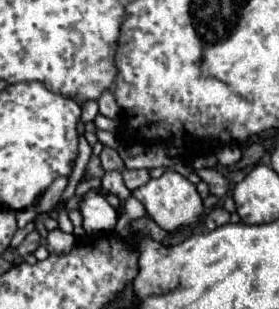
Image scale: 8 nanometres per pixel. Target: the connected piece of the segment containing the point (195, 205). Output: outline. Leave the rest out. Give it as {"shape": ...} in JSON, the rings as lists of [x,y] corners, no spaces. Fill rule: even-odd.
{"shape":[[[165,172],[161,178],[151,178],[147,184],[131,192],[147,210],[147,214],[169,234],[183,228],[195,228],[203,216],[203,200],[199,198],[195,186],[177,172]]]}

